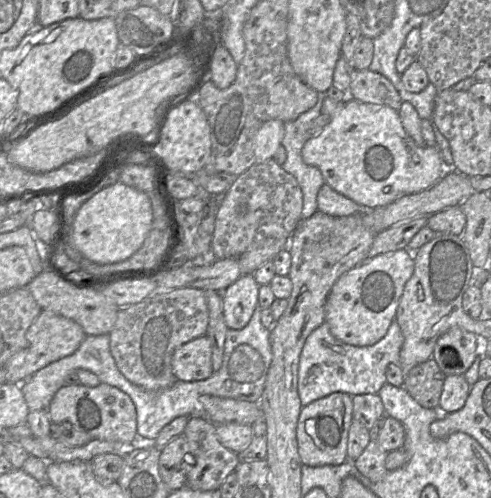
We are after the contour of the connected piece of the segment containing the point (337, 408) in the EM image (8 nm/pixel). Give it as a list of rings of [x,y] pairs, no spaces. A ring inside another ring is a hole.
[[[334,392],[302,407],[297,424],[298,453],[303,465],[340,465],[348,460],[348,433],[353,420],[353,396]]]

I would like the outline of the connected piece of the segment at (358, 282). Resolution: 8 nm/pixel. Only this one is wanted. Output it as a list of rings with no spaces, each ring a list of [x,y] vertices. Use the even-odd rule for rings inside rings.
[[[405,248],[369,258],[343,274],[325,304],[325,322],[331,334],[353,346],[371,346],[380,341],[396,317],[405,284],[413,272],[413,253]]]

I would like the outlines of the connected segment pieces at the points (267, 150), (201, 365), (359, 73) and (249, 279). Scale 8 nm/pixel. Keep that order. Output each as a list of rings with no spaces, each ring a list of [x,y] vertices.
[[[271,119],[265,121],[254,137],[255,163],[263,163],[273,158],[276,150],[282,145],[285,134],[285,121]]]
[[[203,335],[181,346],[173,353],[172,371],[176,378],[185,382],[200,381],[213,374],[211,341]]]
[[[354,69],[347,95],[358,101],[389,106],[397,111],[403,102],[392,82],[370,69]]]
[[[253,274],[240,276],[222,292],[223,316],[228,329],[241,330],[258,305],[259,284]]]

